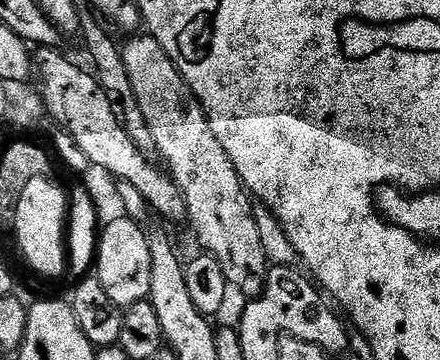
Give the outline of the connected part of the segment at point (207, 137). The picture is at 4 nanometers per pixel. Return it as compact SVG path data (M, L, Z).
M150 35L139 36L132 36L128 40L132 41L122 46L125 71L129 71L131 90L153 135L155 153L163 156L166 172L185 199L187 221L195 228L196 239L207 248L204 250L221 263L228 286L236 285L247 299L262 297L269 262L257 232L252 198L245 192L225 147L213 135L201 103L165 55L161 43Z

